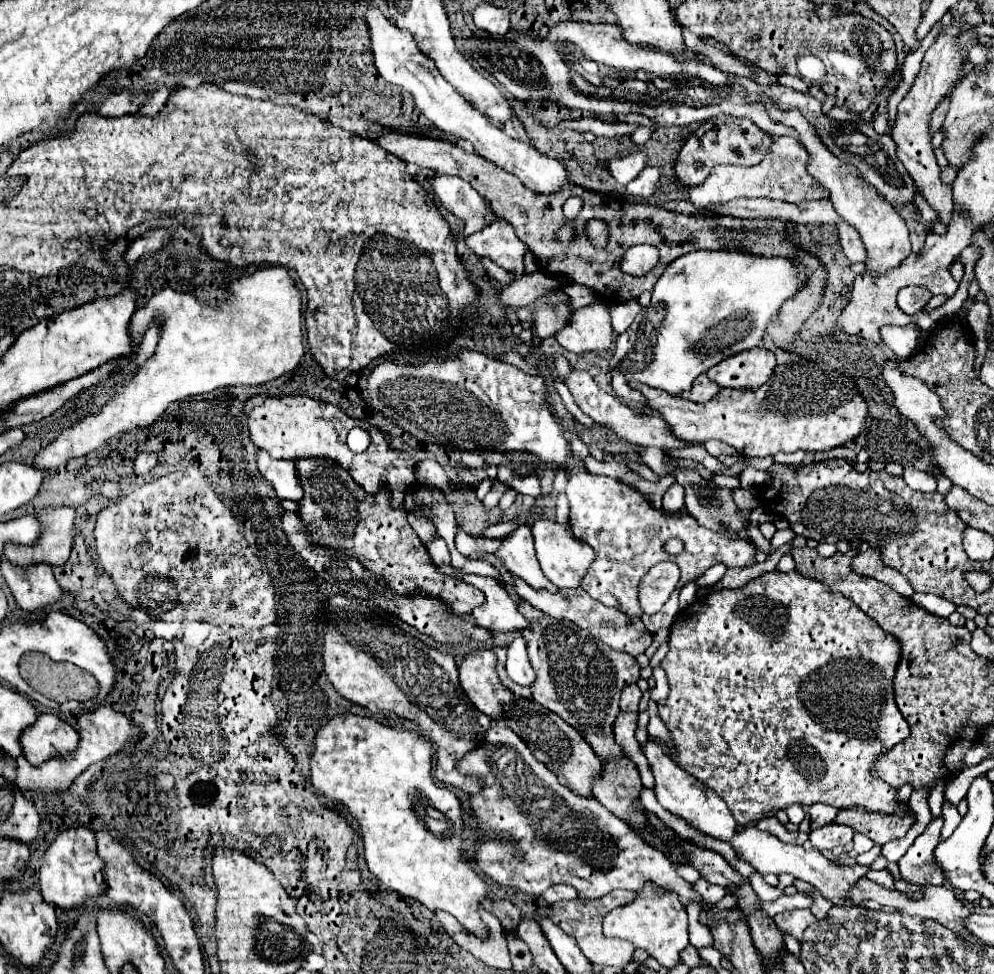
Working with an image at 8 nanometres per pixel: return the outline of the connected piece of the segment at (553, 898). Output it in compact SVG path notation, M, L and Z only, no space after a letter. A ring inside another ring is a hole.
M553 885L543 893L543 899L549 905L553 905L553 903L563 901L563 899L577 899L577 891L573 891L573 887L567 887L567 885Z

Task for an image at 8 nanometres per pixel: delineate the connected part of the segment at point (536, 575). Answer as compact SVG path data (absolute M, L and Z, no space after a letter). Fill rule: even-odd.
M527 525L517 527L513 533L505 535L499 549L495 551L495 557L517 577L521 577L525 583L529 583L535 589L558 591L558 588L545 579L533 547L533 535Z

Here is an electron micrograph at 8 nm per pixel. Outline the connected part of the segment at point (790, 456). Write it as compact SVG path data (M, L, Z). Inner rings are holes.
M795 451L795 453L777 453L773 457L775 463L783 463L783 465L799 465L805 459L805 451Z

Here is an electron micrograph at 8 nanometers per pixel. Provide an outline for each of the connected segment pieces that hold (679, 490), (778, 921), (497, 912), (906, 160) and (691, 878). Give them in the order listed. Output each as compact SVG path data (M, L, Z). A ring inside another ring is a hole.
M673 483L667 493L663 495L663 509L677 511L683 507L683 487L679 483Z
M801 909L801 911L787 911L787 913L781 913L777 915L775 919L775 925L779 925L781 931L787 931L791 933L793 937L797 937L799 941L803 939L803 931L815 923L815 915L809 911L809 909Z
M497 899L491 903L491 911L493 915L501 921L501 925L509 931L515 931L517 923L521 921L521 911L511 903L511 901L505 901L505 899Z
M955 17L947 29L943 33L937 35L935 43L927 49L923 63L921 63L921 71L913 83L913 87L909 89L909 93L903 97L903 101L899 103L897 109L897 119L889 131L889 135L893 137L895 145L897 145L897 159L905 165L907 173L911 175L911 179L915 181L917 191L925 197L925 201L935 209L935 213L939 215L939 221L943 225L949 225L949 221L953 219L955 213L955 201L953 201L953 191L951 185L945 183L941 179L941 167L937 165L935 153L933 153L933 143L931 143L931 115L935 111L935 107L939 105L939 101L951 93L951 89L955 87L955 83L965 75L965 63L967 57L957 49L957 41L959 37L963 37L969 31L967 21L963 17Z
M677 865L676 872L678 873L679 876L681 876L690 883L695 883L701 878L700 873L696 869L688 865L686 866Z

